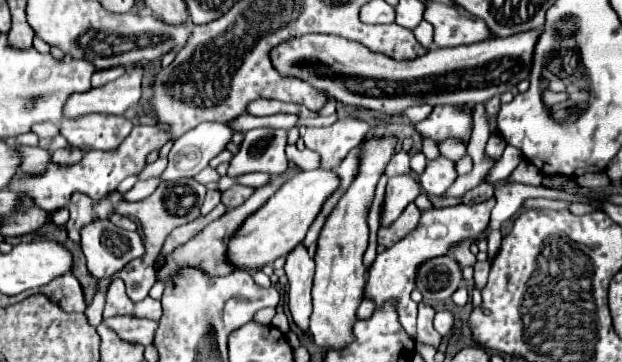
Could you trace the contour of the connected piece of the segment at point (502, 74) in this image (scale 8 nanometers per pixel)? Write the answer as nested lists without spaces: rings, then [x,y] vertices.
[[[539,30],[521,32],[507,38],[491,38],[469,46],[457,46],[457,48],[437,48],[421,58],[415,58],[413,62],[397,62],[385,54],[373,54],[371,50],[365,50],[359,42],[349,42],[345,38],[335,38],[331,34],[307,34],[301,38],[293,38],[289,42],[283,42],[269,54],[273,58],[273,68],[285,76],[285,78],[301,78],[303,82],[309,82],[309,86],[317,86],[317,90],[325,90],[327,100],[335,100],[341,104],[351,106],[363,106],[373,108],[385,114],[399,114],[405,112],[409,106],[415,104],[483,104],[491,100],[493,96],[499,96],[511,88],[515,88],[521,80],[529,78],[531,66],[533,66],[533,46],[537,44],[537,38],[541,36]]]

